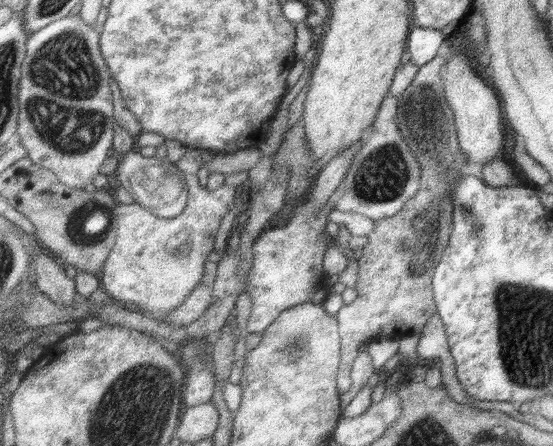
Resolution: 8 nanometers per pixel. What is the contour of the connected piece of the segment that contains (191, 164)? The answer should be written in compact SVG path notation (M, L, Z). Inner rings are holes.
M185 147L183 157L173 167L175 171L181 171L187 181L187 203L183 213L177 217L155 217L155 213L143 211L143 207L139 207L137 201L133 201L131 205L115 207L115 245L99 273L101 289L105 289L105 293L113 301L125 303L157 319L159 313L179 307L201 281L205 259L213 249L215 233L219 229L223 215L227 213L227 203L231 203L235 197L237 187L223 183L223 187L207 191L197 181L199 167L199 149ZM181 235L187 235L185 245L181 243Z

